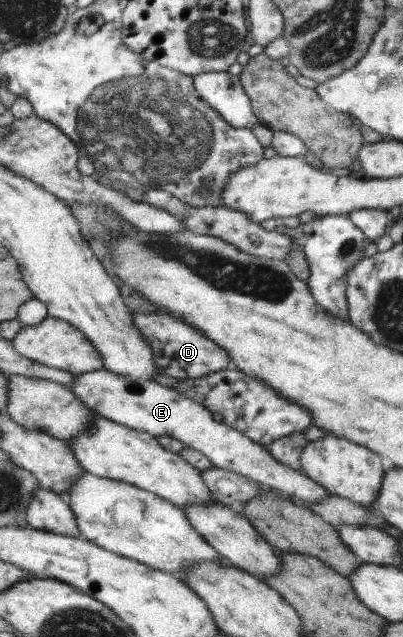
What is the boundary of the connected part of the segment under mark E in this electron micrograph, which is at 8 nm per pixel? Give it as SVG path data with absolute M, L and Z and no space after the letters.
M107 369L77 375L71 389L87 406L103 417L156 437L172 436L184 442L187 447L206 454L214 466L238 472L247 479L284 492L304 506L321 502L331 495L324 486L308 478L304 472L279 462L267 446L255 442L243 431L229 426L223 420L215 420L212 411L203 403L187 398L178 389L155 381L115 374Z

